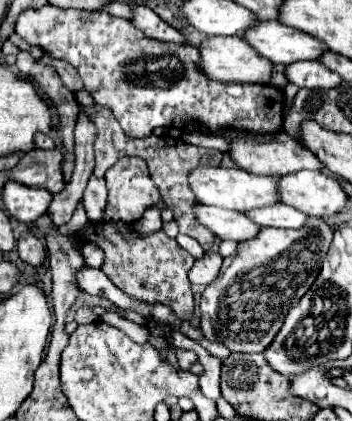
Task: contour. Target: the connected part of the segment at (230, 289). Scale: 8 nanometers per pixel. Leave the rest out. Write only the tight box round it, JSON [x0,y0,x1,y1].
[201,218,333,354]

